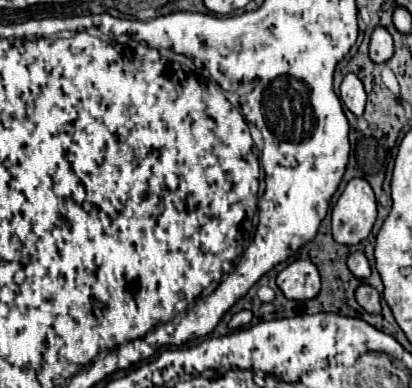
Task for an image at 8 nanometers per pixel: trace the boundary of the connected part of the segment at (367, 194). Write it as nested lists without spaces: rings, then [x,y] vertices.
[[[353,178],[333,206],[332,236],[339,244],[355,246],[369,236],[375,218],[377,202],[371,184],[363,178]]]

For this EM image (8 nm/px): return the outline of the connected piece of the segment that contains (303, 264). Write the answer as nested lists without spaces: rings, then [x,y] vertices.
[[[295,260],[281,270],[277,286],[289,300],[313,300],[321,290],[317,268],[309,260]]]

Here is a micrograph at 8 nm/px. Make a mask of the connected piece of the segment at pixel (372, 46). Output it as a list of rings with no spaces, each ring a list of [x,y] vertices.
[[[377,26],[371,34],[369,42],[369,56],[373,62],[385,62],[393,56],[393,38],[387,32],[387,28]]]

